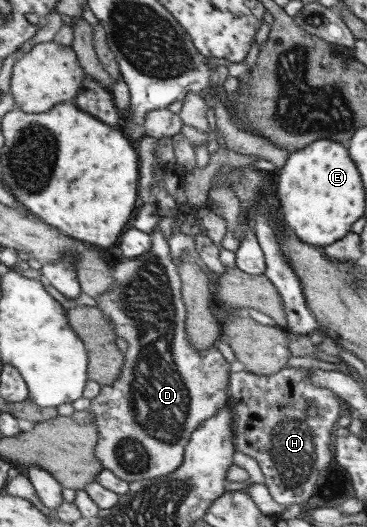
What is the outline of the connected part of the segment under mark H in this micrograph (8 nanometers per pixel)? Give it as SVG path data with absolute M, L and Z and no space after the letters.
M287 367L274 375L261 375L249 370L232 373L229 394L233 413L236 414L236 448L257 459L265 474L265 484L279 504L305 504L315 486L322 481L327 464L333 460L335 438L329 435L336 427L335 422L341 416L341 399L333 390L320 388L314 384L309 368Z

